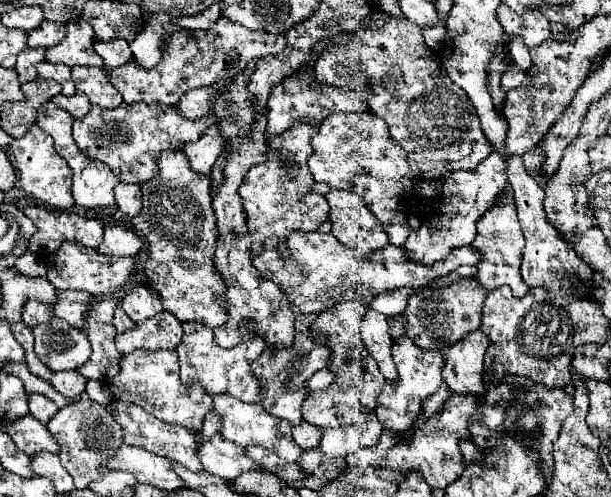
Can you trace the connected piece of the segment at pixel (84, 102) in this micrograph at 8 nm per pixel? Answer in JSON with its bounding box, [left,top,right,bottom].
[52,93,90,119]

